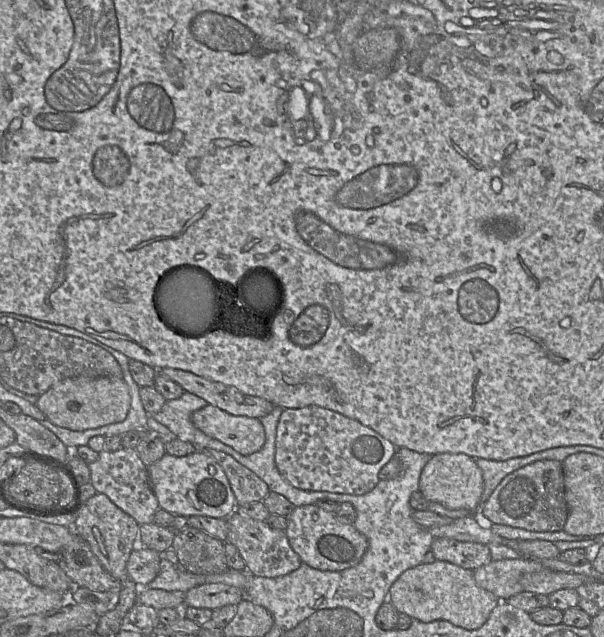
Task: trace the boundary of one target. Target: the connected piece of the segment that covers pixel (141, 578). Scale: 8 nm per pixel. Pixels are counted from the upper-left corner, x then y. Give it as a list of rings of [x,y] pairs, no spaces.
[[[137,545],[128,559],[127,573],[137,586],[146,586],[160,571],[161,554]]]

